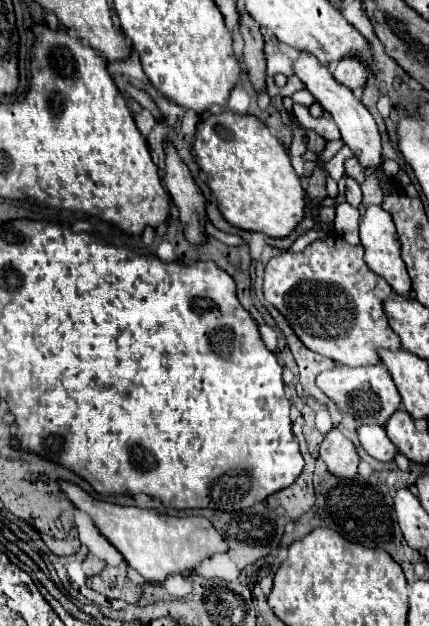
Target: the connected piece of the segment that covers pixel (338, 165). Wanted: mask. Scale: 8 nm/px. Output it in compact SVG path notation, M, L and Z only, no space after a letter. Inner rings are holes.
M344 145L344 148L338 150L338 152L334 154L334 158L332 158L328 164L323 164L322 167L328 170L328 174L330 174L334 180L340 180L340 176L344 174L344 160L348 160L350 156L352 156L350 148Z

